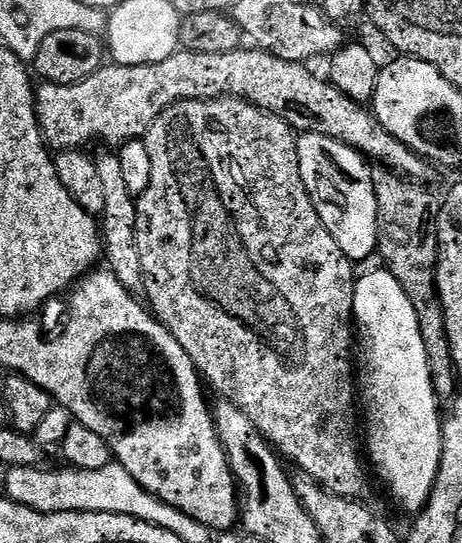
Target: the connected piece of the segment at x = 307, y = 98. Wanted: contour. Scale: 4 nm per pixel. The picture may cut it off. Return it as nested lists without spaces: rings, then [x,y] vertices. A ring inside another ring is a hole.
[[[183,47],[179,52],[169,55],[169,59],[161,59],[161,63],[144,65],[107,63],[81,83],[40,84],[35,94],[35,110],[39,116],[39,129],[43,132],[43,139],[52,150],[79,151],[87,147],[90,141],[103,141],[99,143],[107,147],[118,147],[127,141],[146,138],[155,117],[164,113],[171,105],[177,104],[178,101],[211,101],[215,97],[238,97],[241,101],[249,101],[259,109],[265,110],[266,113],[277,115],[300,134],[316,133],[343,141],[351,149],[363,154],[364,158],[378,163],[384,169],[392,169],[403,177],[410,177],[412,181],[426,182],[428,180],[426,177],[433,172],[428,162],[409,147],[405,147],[401,139],[397,139],[385,129],[366,104],[349,99],[337,86],[332,85],[330,80],[323,78],[322,81],[306,64],[277,59],[277,55],[254,47],[248,49],[240,47],[229,51],[228,54],[203,54]]]

